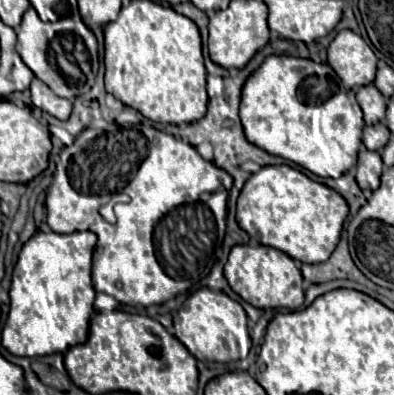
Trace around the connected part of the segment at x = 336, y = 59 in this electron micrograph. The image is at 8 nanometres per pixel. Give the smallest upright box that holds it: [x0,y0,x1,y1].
[328,30,376,88]

